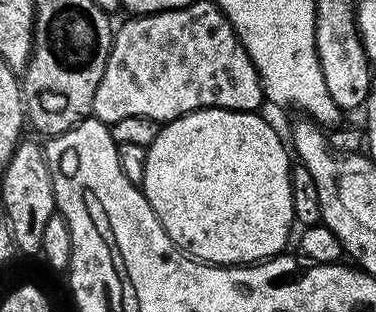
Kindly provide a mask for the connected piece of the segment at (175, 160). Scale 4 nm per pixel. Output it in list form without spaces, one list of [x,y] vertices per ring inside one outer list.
[[[200,109],[162,124],[157,130],[155,143],[151,143],[148,147],[147,163],[145,164],[145,184],[143,186],[145,198],[151,203],[159,223],[163,223],[167,235],[173,240],[174,245],[198,261],[226,267],[244,267],[268,261],[269,258],[278,256],[284,250],[281,248],[289,241],[289,228],[294,228],[295,225],[291,183],[289,182],[291,153],[286,142],[285,145],[281,142],[280,135],[263,118],[257,116],[261,115],[256,112],[240,113],[230,109]]]

